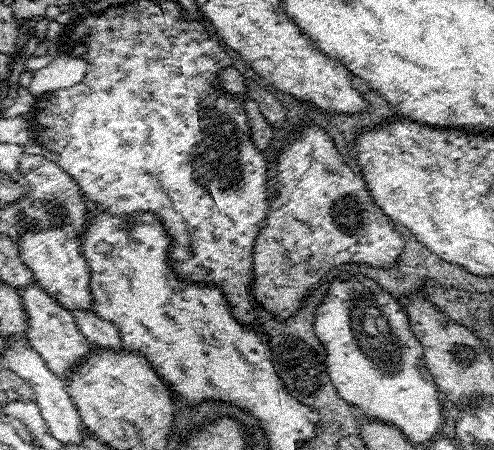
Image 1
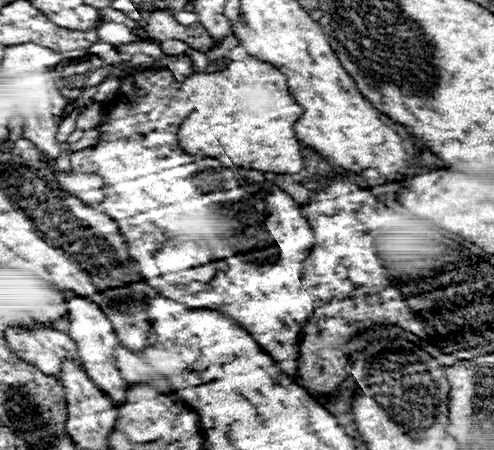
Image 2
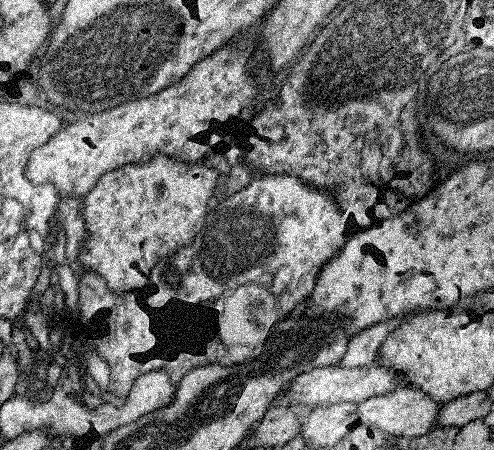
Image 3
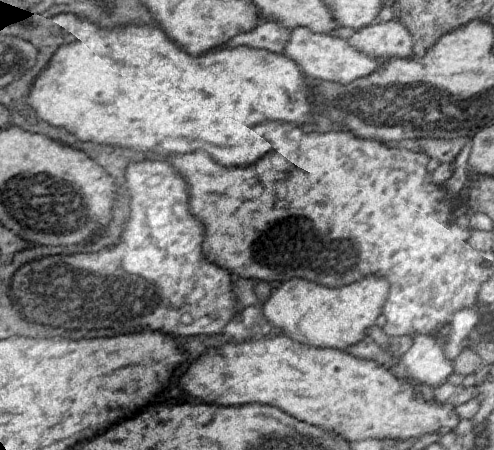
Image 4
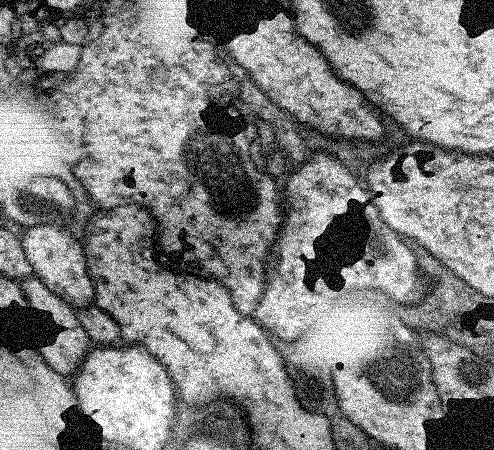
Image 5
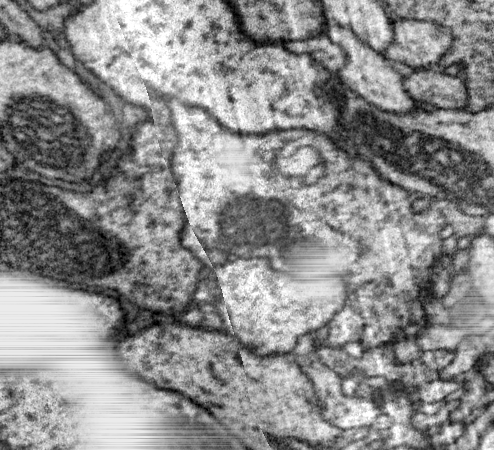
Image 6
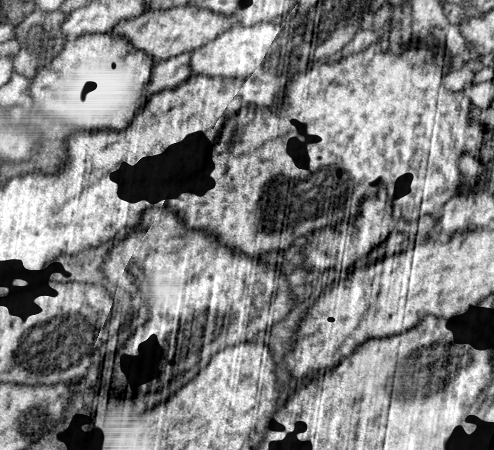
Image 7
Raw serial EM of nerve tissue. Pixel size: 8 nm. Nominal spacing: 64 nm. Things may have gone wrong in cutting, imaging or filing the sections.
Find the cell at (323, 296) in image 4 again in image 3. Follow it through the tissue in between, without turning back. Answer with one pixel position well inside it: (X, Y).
(137, 215)

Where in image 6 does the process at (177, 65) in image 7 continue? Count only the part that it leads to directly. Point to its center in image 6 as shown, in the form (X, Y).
(329, 55)

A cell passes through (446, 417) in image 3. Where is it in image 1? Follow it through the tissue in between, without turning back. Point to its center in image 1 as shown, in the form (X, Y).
(64, 422)

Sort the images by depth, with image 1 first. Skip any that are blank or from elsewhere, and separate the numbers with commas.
1, 5, 7, 4, 6, 2, 3

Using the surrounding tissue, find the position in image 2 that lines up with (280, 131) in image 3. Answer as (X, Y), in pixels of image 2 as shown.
(357, 225)

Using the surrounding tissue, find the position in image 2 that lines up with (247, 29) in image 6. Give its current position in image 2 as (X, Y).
(191, 408)

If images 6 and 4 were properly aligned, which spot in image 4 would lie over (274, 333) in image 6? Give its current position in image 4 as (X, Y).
(335, 340)

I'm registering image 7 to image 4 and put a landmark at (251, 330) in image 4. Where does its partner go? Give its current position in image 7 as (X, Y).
(302, 295)

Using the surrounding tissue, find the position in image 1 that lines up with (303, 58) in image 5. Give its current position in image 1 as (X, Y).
(298, 42)

